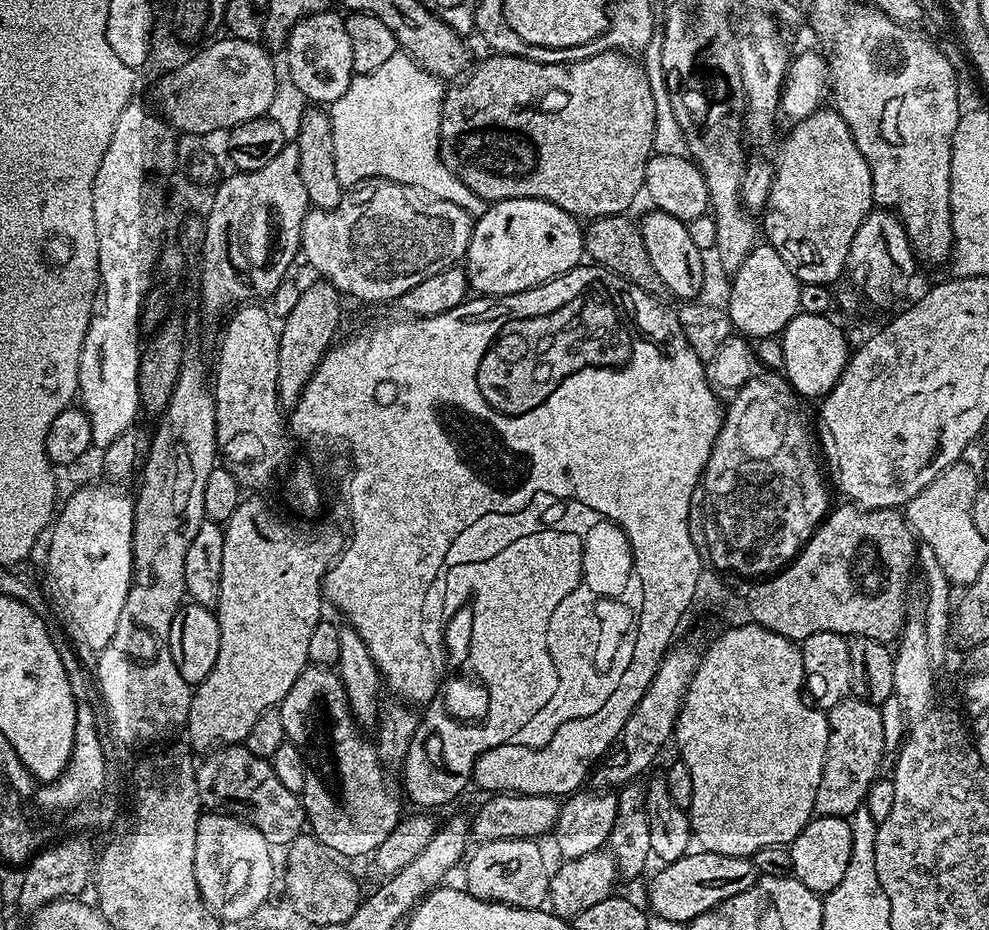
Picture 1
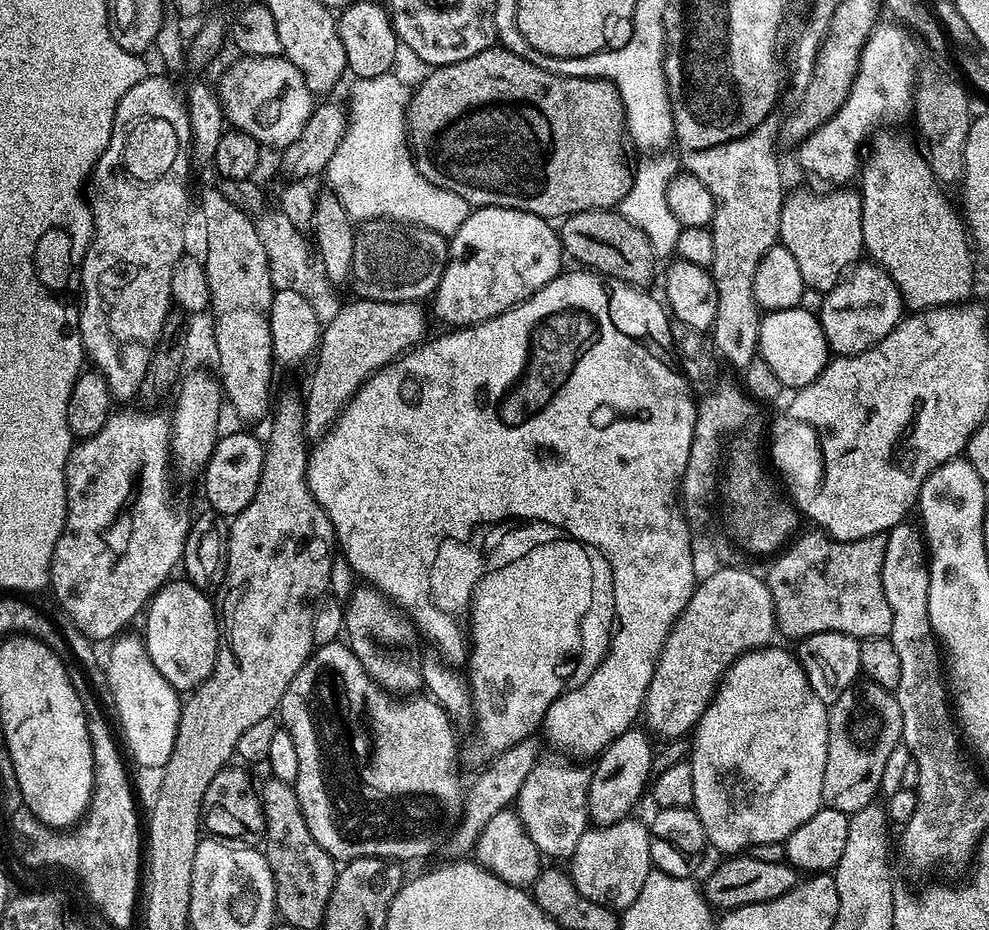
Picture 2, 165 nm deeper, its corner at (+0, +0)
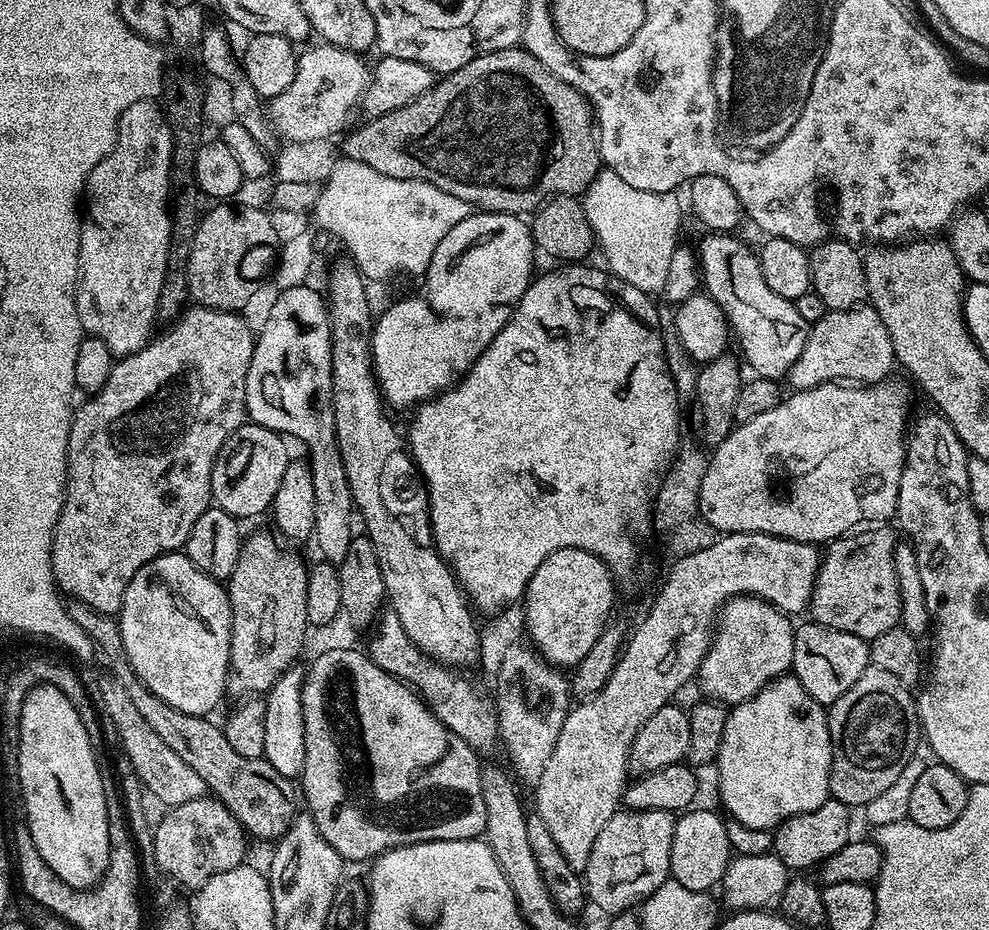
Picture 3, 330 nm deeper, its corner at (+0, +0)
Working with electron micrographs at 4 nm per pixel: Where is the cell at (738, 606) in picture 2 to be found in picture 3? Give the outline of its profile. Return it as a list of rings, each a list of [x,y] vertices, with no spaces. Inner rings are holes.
[[[747,594],[733,596],[718,613],[708,653],[702,658],[698,684],[709,700],[735,706],[754,698],[771,680],[791,669],[794,658],[794,624],[770,602]]]

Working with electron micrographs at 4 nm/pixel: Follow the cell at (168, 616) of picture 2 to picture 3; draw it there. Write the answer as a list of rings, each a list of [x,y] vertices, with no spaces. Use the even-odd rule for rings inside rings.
[[[183,551],[167,552],[134,574],[118,623],[130,666],[150,691],[184,714],[212,714],[229,691],[232,607],[221,581],[198,570]]]

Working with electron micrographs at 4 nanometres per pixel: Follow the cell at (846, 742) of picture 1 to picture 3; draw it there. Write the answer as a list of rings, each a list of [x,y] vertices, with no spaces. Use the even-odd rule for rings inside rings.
[[[875,666],[868,667],[860,675],[858,682],[842,694],[827,709],[828,729],[832,739],[832,765],[830,766],[830,786],[828,791],[831,799],[847,804],[849,809],[856,810],[870,802],[874,802],[894,785],[902,768],[917,755],[916,743],[921,743],[920,717],[916,715],[916,701],[913,693],[894,674]]]

